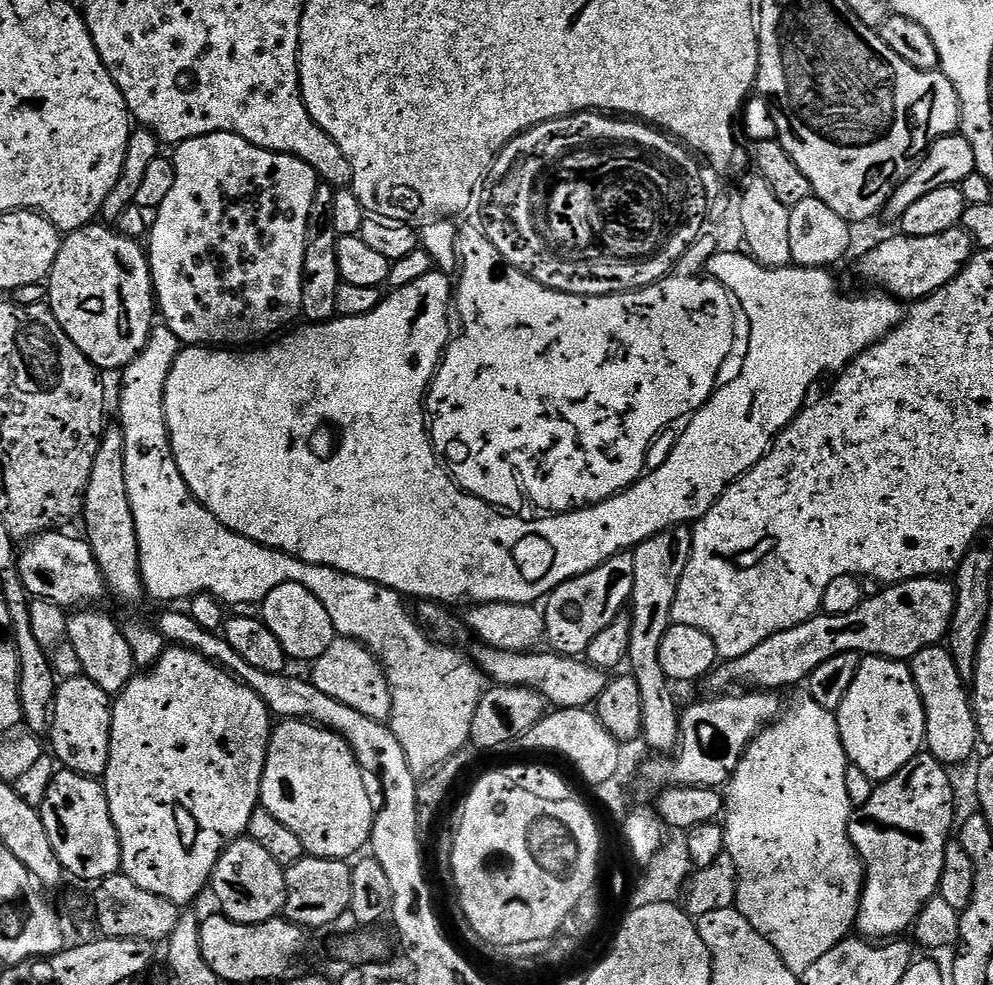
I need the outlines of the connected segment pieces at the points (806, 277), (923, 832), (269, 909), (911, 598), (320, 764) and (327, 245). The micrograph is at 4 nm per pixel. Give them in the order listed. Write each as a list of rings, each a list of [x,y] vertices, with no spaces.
[[[741,250],[715,253],[708,260],[706,272],[728,291],[742,316],[744,311],[748,319],[748,353],[740,364],[740,373],[729,384],[721,383],[710,399],[697,412],[693,412],[683,425],[684,433],[669,450],[668,461],[647,473],[651,480],[666,482],[658,490],[652,490],[642,500],[634,502],[630,508],[624,504],[626,510],[614,514],[612,522],[606,526],[608,530],[630,526],[640,544],[662,530],[673,528],[675,524],[691,525],[701,520],[716,499],[768,453],[774,437],[805,407],[809,399],[808,391],[815,386],[816,379],[823,372],[843,372],[855,356],[865,352],[870,345],[877,344],[902,319],[899,299],[880,290],[872,290],[876,292],[869,296],[843,296],[835,278],[831,276],[833,273],[827,268],[768,268],[753,259],[747,251]]]
[[[921,752],[896,775],[877,783],[866,806],[855,809],[848,824],[848,837],[856,848],[865,873],[855,929],[871,940],[899,937],[915,925],[921,910],[939,893],[945,846],[954,830],[954,788],[947,767],[927,752]]]
[[[243,836],[233,840],[220,855],[212,871],[210,890],[223,915],[243,924],[261,924],[275,919],[283,911],[287,900],[287,875],[283,865],[276,863],[262,846]]]
[[[919,576],[917,580],[904,580],[883,590],[885,592],[880,592],[877,596],[869,595],[857,608],[850,610],[850,614],[837,616],[817,614],[790,630],[770,634],[770,638],[766,638],[766,642],[758,642],[758,646],[754,646],[750,654],[742,654],[742,658],[717,663],[708,673],[706,683],[716,694],[724,694],[735,689],[732,688],[735,684],[748,684],[744,686],[755,686],[760,690],[780,690],[776,688],[788,688],[791,684],[803,685],[810,673],[822,662],[826,662],[826,658],[834,658],[834,654],[859,652],[864,656],[884,656],[888,660],[908,662],[922,650],[937,647],[947,637],[948,623],[954,614],[956,601],[956,589],[951,579]]]
[[[284,718],[273,727],[268,738],[266,766],[262,774],[260,803],[282,826],[286,826],[302,842],[305,853],[320,862],[344,862],[369,847],[372,839],[374,800],[364,785],[366,773],[356,761],[356,755],[341,738],[340,733],[331,732],[306,720]]]
[[[317,183],[314,202],[310,206],[308,219],[308,239],[304,251],[304,285],[302,286],[303,319],[313,324],[323,324],[325,320],[336,316],[334,301],[338,295],[338,286],[342,283],[336,257],[337,235],[332,225],[332,203],[336,197],[332,185]]]

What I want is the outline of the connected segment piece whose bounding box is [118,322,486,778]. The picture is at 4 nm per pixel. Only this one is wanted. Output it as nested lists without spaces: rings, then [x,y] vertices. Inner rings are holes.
[[[160,322],[152,329],[146,346],[122,369],[124,381],[120,384],[120,419],[118,425],[124,433],[126,494],[133,512],[133,526],[137,532],[138,554],[140,555],[143,591],[156,600],[181,600],[187,602],[199,592],[209,592],[213,598],[225,606],[231,604],[263,605],[265,598],[283,584],[306,586],[330,614],[337,637],[356,640],[364,644],[376,659],[384,665],[384,679],[390,697],[390,727],[394,738],[402,746],[402,754],[410,762],[410,770],[417,778],[433,772],[442,762],[446,762],[469,743],[472,734],[474,714],[480,699],[486,691],[486,677],[476,667],[471,655],[463,656],[455,652],[455,647],[428,638],[428,633],[420,629],[415,615],[407,608],[405,597],[392,588],[370,582],[366,578],[354,578],[321,564],[302,562],[290,554],[276,548],[267,548],[242,534],[232,532],[210,510],[196,501],[194,494],[178,470],[178,462],[172,453],[170,434],[166,426],[164,399],[166,382],[170,370],[178,358],[181,342],[168,325]]]

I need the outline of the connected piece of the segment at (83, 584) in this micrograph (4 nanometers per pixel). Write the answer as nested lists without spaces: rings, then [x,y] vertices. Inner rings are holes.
[[[49,530],[41,532],[37,536],[31,537],[28,546],[21,549],[17,557],[17,568],[19,576],[22,578],[23,586],[27,590],[29,597],[41,600],[51,605],[70,606],[92,606],[95,600],[100,600],[106,596],[106,589],[102,573],[99,572],[98,562],[95,561],[91,546],[84,538],[79,540],[68,534],[60,532],[62,530]]]

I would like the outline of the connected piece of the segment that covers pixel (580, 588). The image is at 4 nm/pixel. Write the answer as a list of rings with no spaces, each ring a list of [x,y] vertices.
[[[628,550],[611,556],[586,574],[562,582],[562,586],[553,590],[542,604],[547,647],[559,656],[583,657],[590,642],[602,634],[602,630],[615,616],[625,611],[633,590],[634,558]]]

